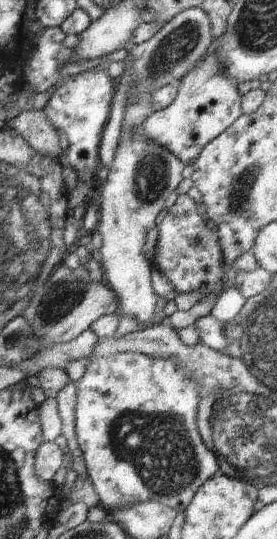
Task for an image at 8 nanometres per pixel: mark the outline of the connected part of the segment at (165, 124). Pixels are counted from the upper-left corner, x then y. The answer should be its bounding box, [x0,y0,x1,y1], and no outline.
[139,54,243,165]

